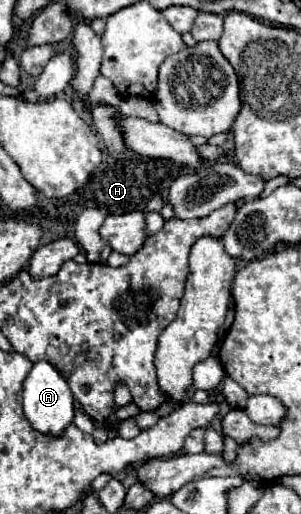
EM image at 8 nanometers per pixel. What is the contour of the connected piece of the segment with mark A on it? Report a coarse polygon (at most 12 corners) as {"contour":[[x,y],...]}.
{"contour":[[36,362],[24,380],[30,426],[62,436],[74,420],[74,398],[60,372]]}

